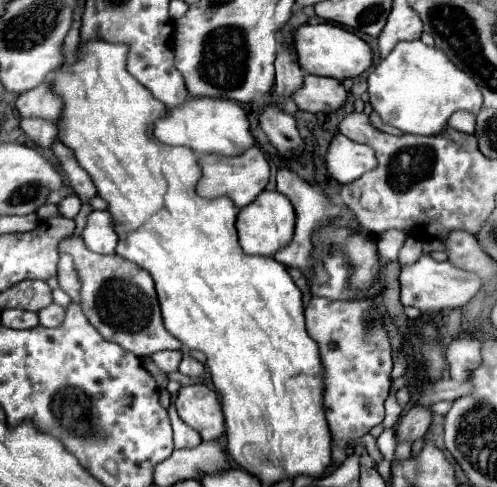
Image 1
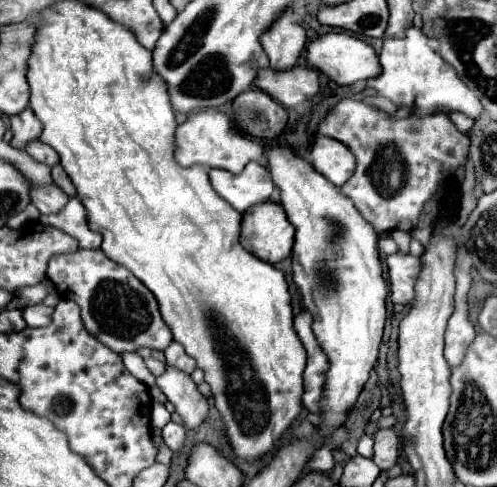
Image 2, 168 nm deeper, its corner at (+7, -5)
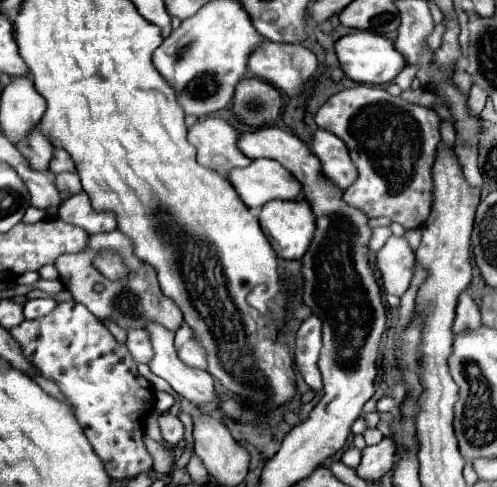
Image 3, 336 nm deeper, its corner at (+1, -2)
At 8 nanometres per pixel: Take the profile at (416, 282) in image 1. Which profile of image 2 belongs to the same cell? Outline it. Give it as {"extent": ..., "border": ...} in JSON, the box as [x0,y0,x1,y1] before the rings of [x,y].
{"extent":[385,253,421,305],"border":[[[393,253],[385,259],[389,263],[389,281],[391,281],[391,301],[407,305],[413,299],[415,277],[421,269],[419,257],[409,253]]]}

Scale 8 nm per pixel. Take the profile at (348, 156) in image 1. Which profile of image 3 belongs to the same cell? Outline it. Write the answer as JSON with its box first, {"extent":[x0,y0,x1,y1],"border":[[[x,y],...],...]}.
{"extent":[311,128,357,190],"border":[[[319,128],[313,134],[311,150],[321,160],[323,174],[329,180],[333,180],[339,188],[345,190],[347,186],[351,186],[351,182],[355,182],[357,170],[355,170],[355,164],[351,162],[349,150],[341,138]]]}

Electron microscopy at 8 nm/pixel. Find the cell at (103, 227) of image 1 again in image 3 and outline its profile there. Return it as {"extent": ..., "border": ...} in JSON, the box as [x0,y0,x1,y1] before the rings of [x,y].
{"extent":[57,192,117,236],"border":[[[79,192],[79,194],[67,198],[59,206],[57,216],[67,224],[83,228],[89,236],[91,234],[101,234],[101,232],[111,232],[117,226],[113,214],[93,210],[93,206],[89,202],[89,196],[85,192]]]}

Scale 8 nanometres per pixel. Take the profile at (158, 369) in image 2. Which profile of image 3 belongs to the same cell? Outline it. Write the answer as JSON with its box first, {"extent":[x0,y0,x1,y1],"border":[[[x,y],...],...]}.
{"extent":[127,330,153,364],"border":[[[131,330],[131,332],[127,334],[127,348],[129,348],[131,356],[135,358],[135,362],[149,364],[151,358],[153,358],[151,338],[149,338],[147,330]]]}

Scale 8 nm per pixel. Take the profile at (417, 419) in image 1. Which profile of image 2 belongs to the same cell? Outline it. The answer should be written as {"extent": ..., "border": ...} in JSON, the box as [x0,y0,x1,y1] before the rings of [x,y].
{"extent":[373,429,399,471],"border":[[[381,429],[373,435],[375,447],[373,447],[373,463],[387,471],[397,463],[399,457],[399,435],[393,429]]]}

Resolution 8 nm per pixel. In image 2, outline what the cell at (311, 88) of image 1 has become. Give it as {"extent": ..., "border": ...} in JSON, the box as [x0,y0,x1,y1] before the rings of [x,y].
{"extent":[253,65,321,109],"border":[[[293,65],[285,71],[263,67],[259,69],[257,79],[253,83],[255,87],[275,97],[275,101],[287,109],[311,99],[321,87],[319,73],[309,65]]]}

